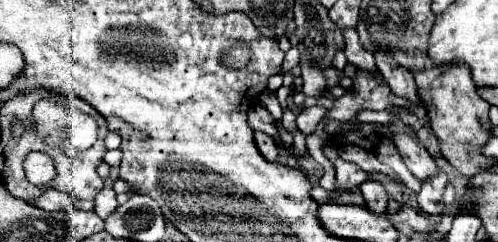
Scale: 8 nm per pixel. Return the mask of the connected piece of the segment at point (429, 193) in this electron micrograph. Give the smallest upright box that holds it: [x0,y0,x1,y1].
[417,170,447,214]

